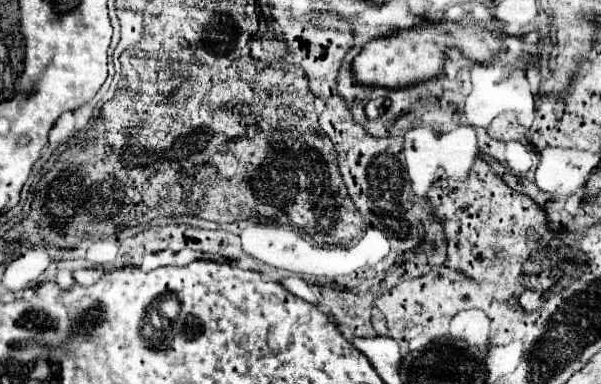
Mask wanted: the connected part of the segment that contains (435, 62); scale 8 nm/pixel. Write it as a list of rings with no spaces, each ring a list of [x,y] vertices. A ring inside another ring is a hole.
[[[421,22],[413,28],[397,30],[393,36],[375,38],[371,40],[361,54],[353,60],[353,76],[359,84],[367,86],[387,86],[387,88],[403,88],[413,82],[421,82],[427,78],[437,78],[437,74],[445,66],[445,50],[449,46],[457,46],[471,64],[481,64],[499,54],[505,46],[499,40],[499,30],[487,30],[483,22],[471,22],[469,26],[459,26],[455,22],[441,22],[441,24],[427,24]]]

